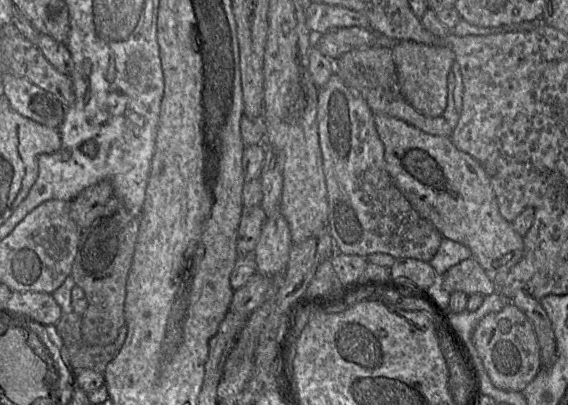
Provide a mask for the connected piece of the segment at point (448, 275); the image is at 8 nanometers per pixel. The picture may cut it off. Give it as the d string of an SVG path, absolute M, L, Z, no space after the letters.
M472 257L452 266L439 280L442 289L448 293L461 291L467 295L487 296L496 292L493 281Z

